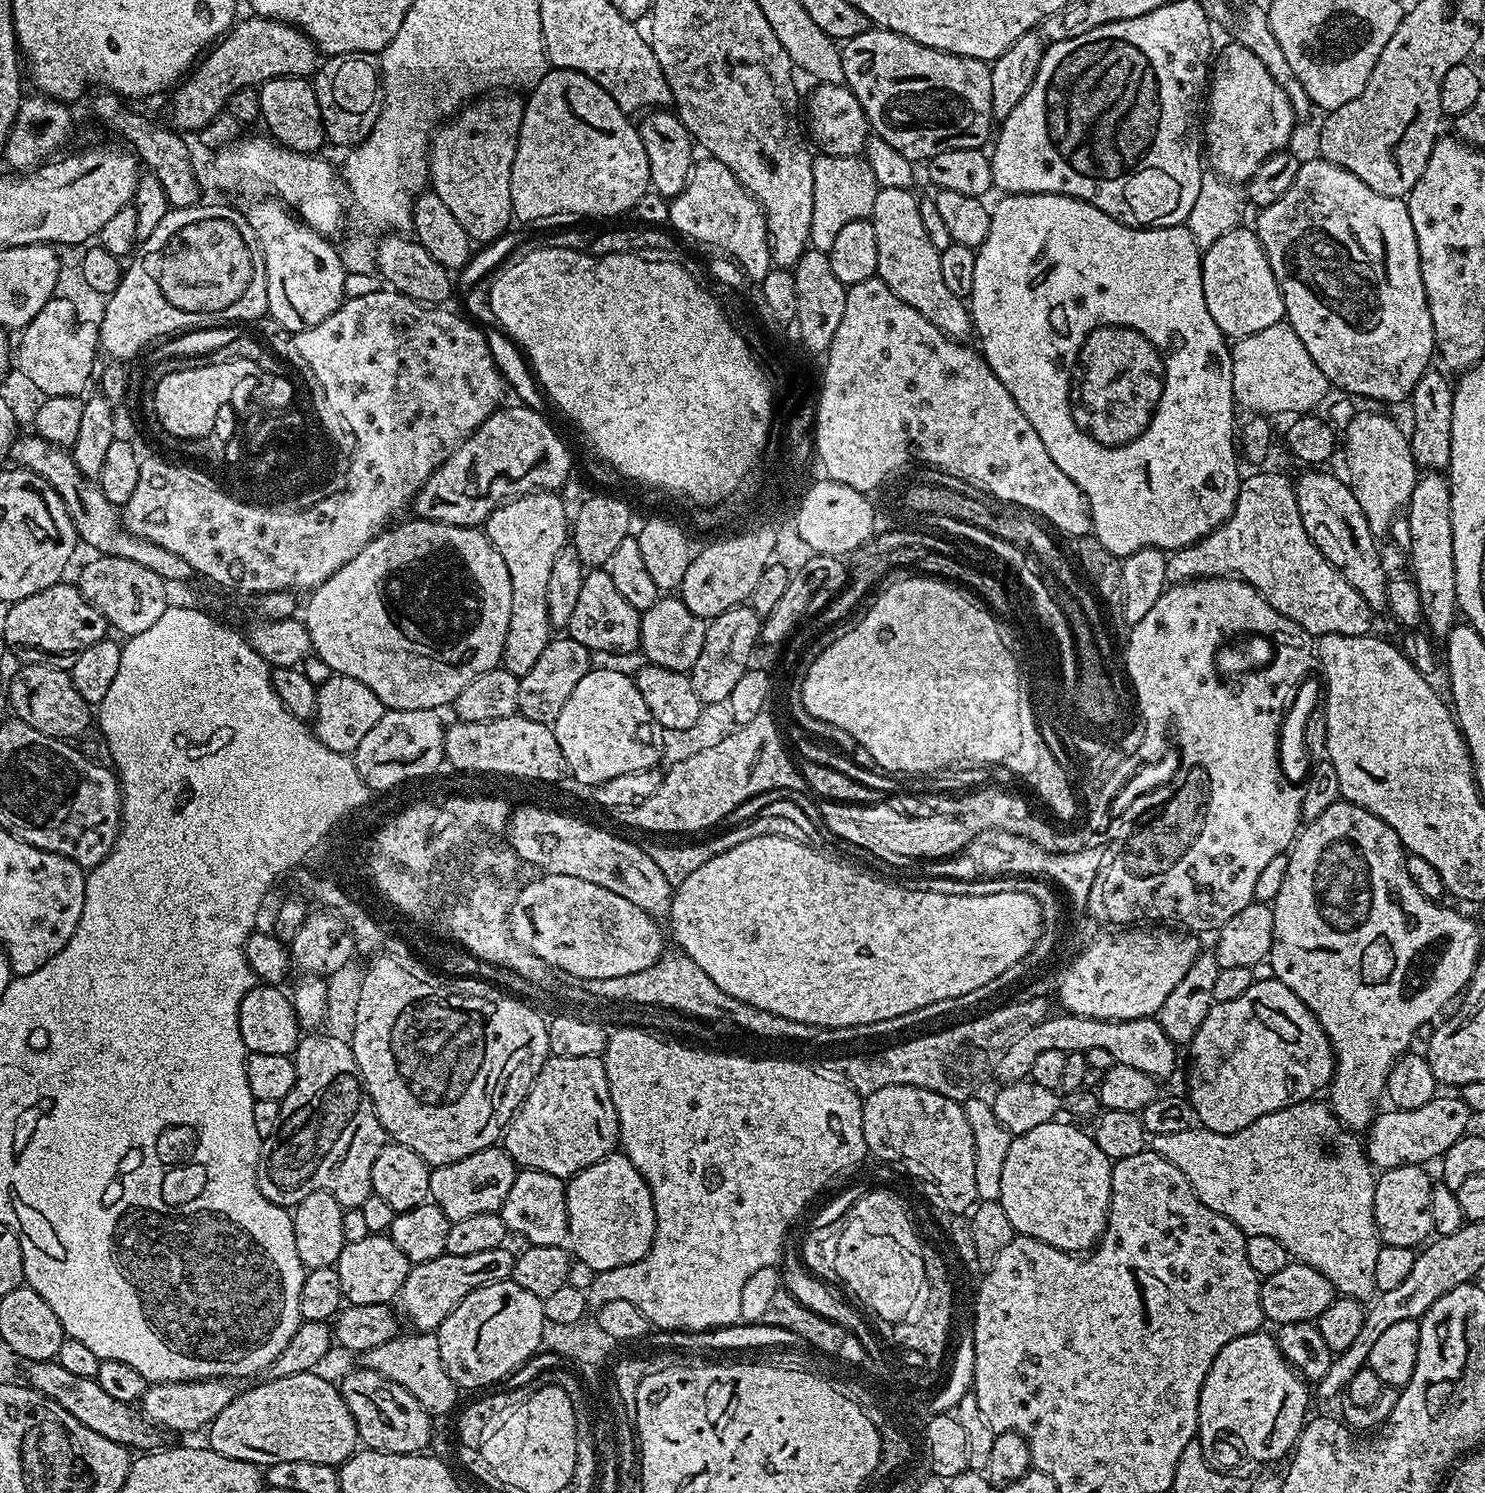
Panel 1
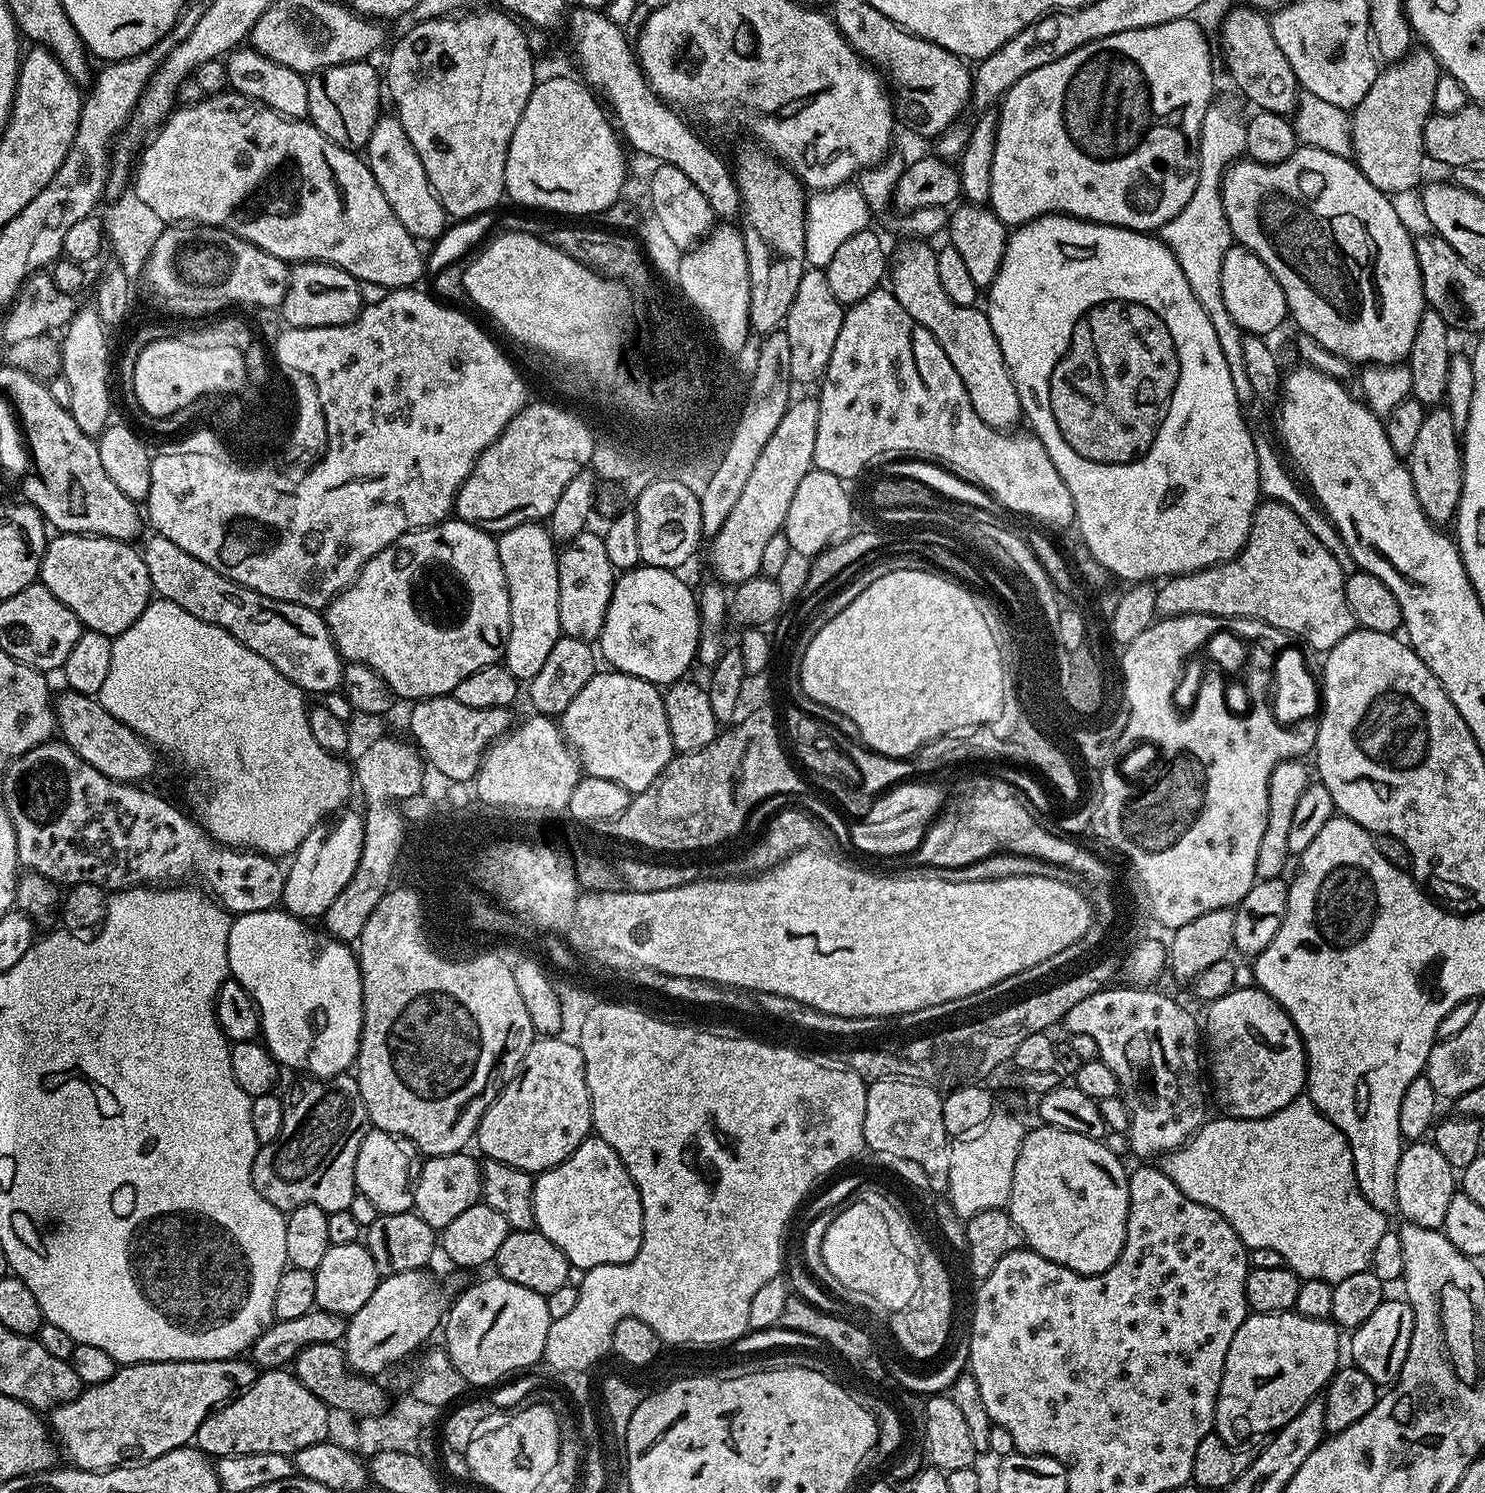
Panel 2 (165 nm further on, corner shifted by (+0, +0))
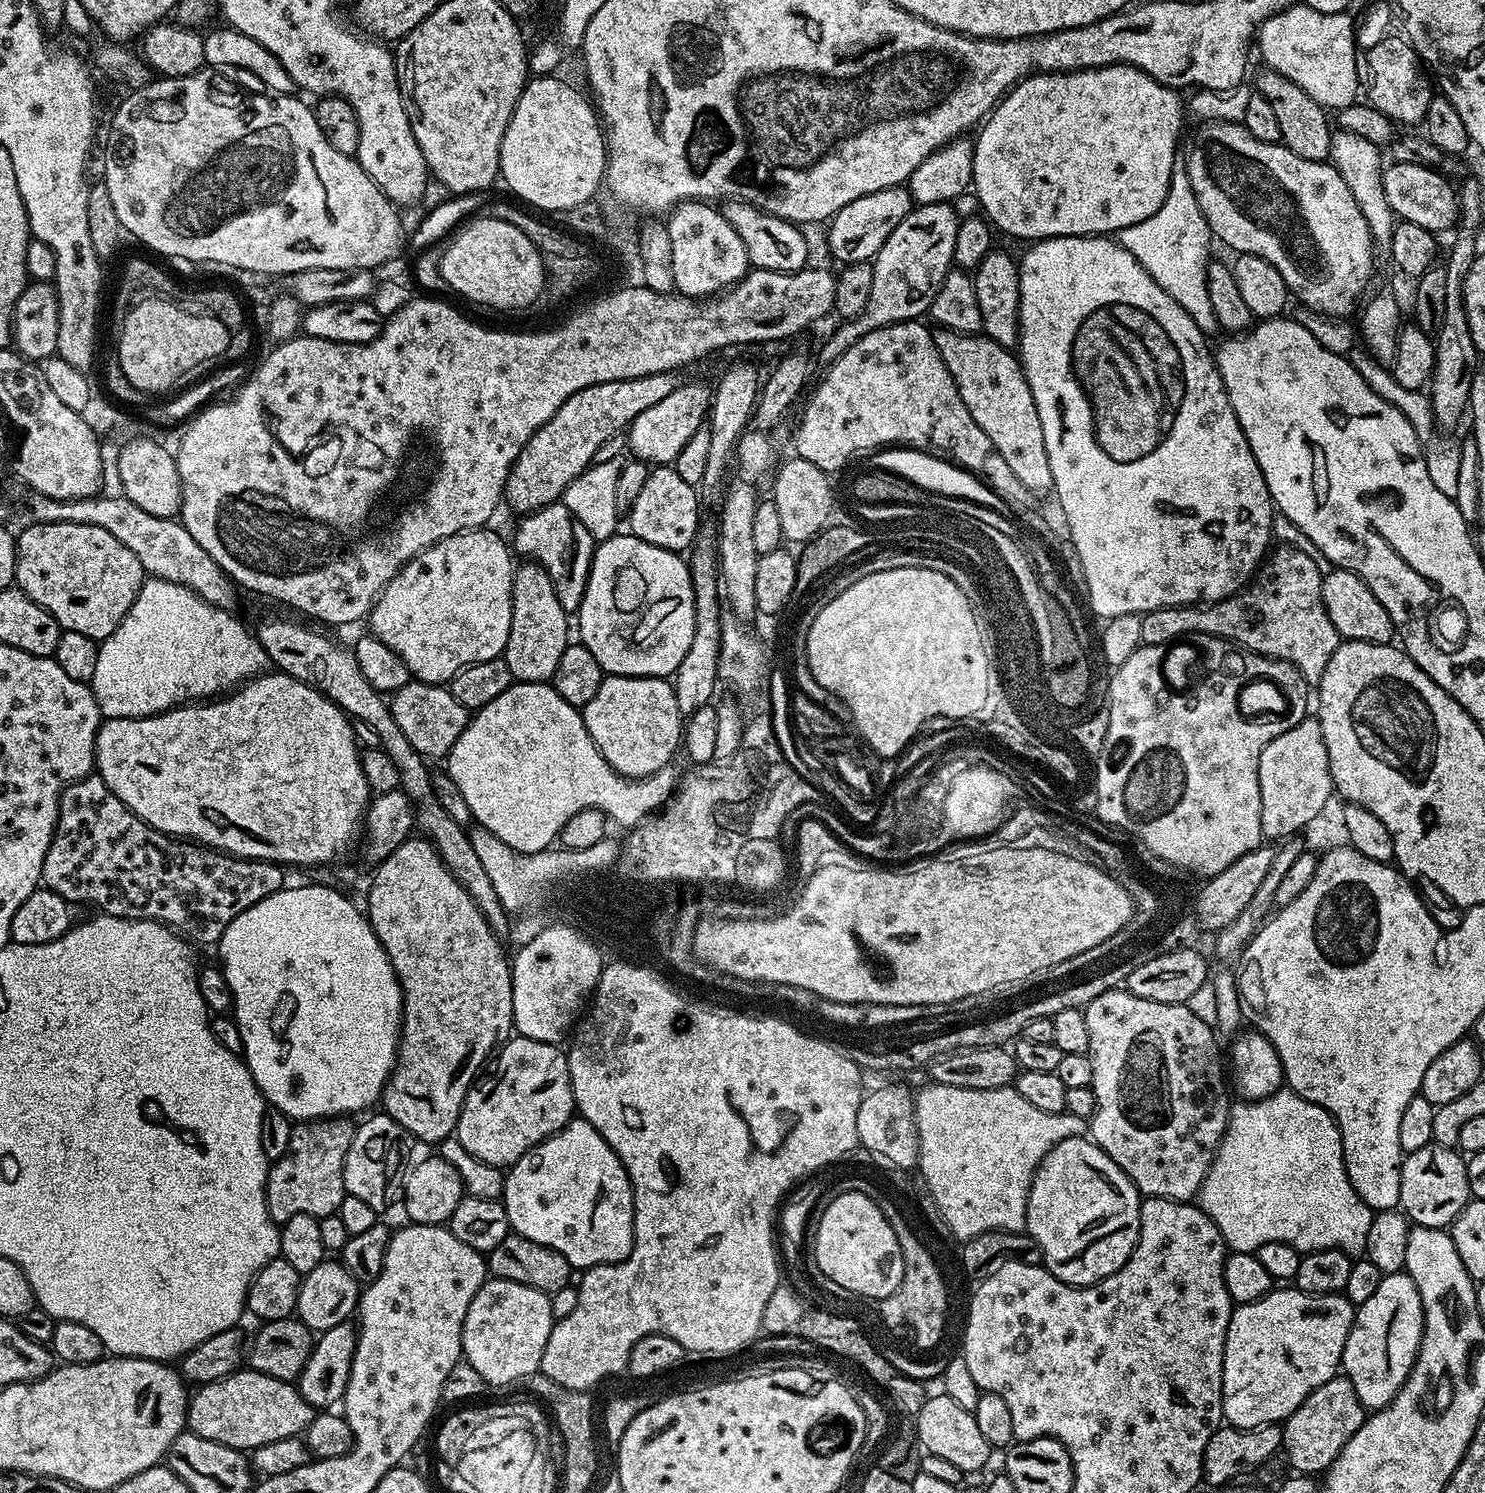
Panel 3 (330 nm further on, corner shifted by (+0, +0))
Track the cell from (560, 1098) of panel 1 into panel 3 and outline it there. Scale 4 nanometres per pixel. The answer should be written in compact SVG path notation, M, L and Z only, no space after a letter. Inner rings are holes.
M516 1034L503 1041L495 1060L492 1073L481 1075L466 1094L454 1135L474 1158L510 1166L572 1121L576 1103L563 1047Z

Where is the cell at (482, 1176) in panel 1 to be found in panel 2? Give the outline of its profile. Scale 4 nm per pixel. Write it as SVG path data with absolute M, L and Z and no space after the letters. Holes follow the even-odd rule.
M467 1151L455 1152L454 1154L446 1154L445 1156L429 1156L423 1162L424 1165L419 1165L418 1171L414 1176L414 1187L412 1190L412 1202L414 1205L415 1212L418 1213L422 1217L424 1221L428 1223L431 1228L437 1230L443 1230L446 1226L450 1226L450 1222L454 1222L454 1218L458 1218L458 1214L462 1214L466 1210L470 1210L470 1206L474 1206L475 1204L481 1203L482 1197L480 1195L480 1191L482 1190L482 1178L480 1177L480 1166L481 1161L479 1159L475 1160L474 1157L468 1156L469 1153Z

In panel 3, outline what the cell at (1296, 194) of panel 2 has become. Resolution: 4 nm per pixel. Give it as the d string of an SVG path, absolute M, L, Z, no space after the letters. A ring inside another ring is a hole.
M1218 120L1204 122L1199 126L1201 128L1192 136L1193 144L1192 149L1188 152L1186 167L1190 178L1190 186L1194 190L1194 198L1198 198L1198 206L1210 226L1213 237L1219 243L1221 240L1226 247L1233 248L1233 253L1257 256L1266 262L1270 262L1270 266L1274 266L1274 270L1278 270L1278 274L1282 274L1282 282L1286 282L1289 293L1295 299L1297 296L1303 307L1312 309L1322 315L1337 318L1348 318L1352 311L1353 315L1357 311L1358 301L1369 291L1367 288L1368 279L1372 276L1372 247L1374 247L1374 241L1370 234L1370 226L1366 226L1366 218L1362 218L1362 210L1358 210L1358 202L1354 202L1354 194L1350 194L1350 186L1346 186L1346 182L1342 182L1342 174L1338 174L1338 170L1333 168L1331 163L1323 160L1307 160L1298 154L1294 154L1291 150L1285 148L1283 143L1271 144L1254 138L1254 134L1250 134L1250 130L1246 130L1243 123Z

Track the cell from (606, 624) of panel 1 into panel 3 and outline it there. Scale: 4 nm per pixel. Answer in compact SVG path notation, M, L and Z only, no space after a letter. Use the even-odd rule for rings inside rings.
M562 502L529 512L521 520L524 521L516 528L515 551L520 551L524 558L531 558L546 570L550 582L554 582L554 594L558 594L558 602L562 602L565 612L579 613L592 569L594 541L590 530L586 530L586 526L582 526L582 522L578 522Z

